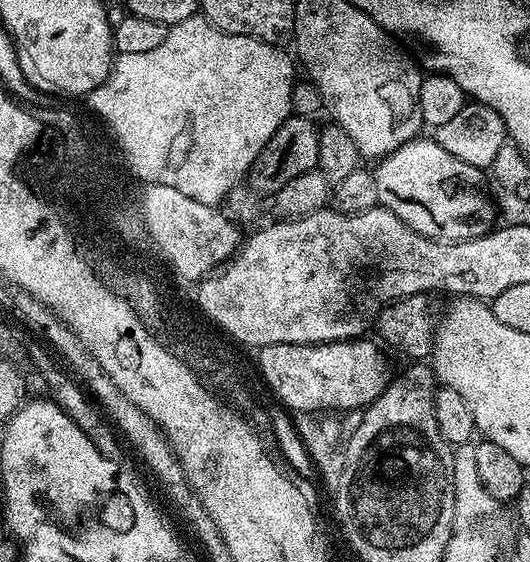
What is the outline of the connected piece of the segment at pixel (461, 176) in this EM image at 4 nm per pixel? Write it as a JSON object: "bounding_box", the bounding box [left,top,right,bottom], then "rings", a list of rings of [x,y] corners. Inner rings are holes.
{"bounding_box":[374,137,497,242],"rings":[[[424,137],[411,138],[406,144],[402,144],[402,148],[394,148],[394,152],[375,163],[374,173],[380,205],[394,212],[394,216],[398,216],[402,224],[414,228],[414,232],[427,238],[457,242],[488,233],[497,219],[495,220],[496,210],[492,207],[491,200],[484,195],[484,190],[480,187],[484,176],[486,180],[485,171],[474,164],[466,164],[466,160],[458,160],[458,156],[450,156],[450,152],[446,152],[446,148],[442,148],[442,144],[438,144],[435,137]]]}

